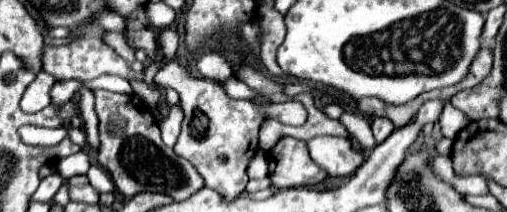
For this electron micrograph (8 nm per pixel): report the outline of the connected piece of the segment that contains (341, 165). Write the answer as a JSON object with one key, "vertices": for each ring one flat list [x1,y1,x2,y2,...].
{"vertices":[[315,137,307,143,311,159,327,171,327,175,351,175,361,163,363,155,351,149,349,139,341,137]]}

